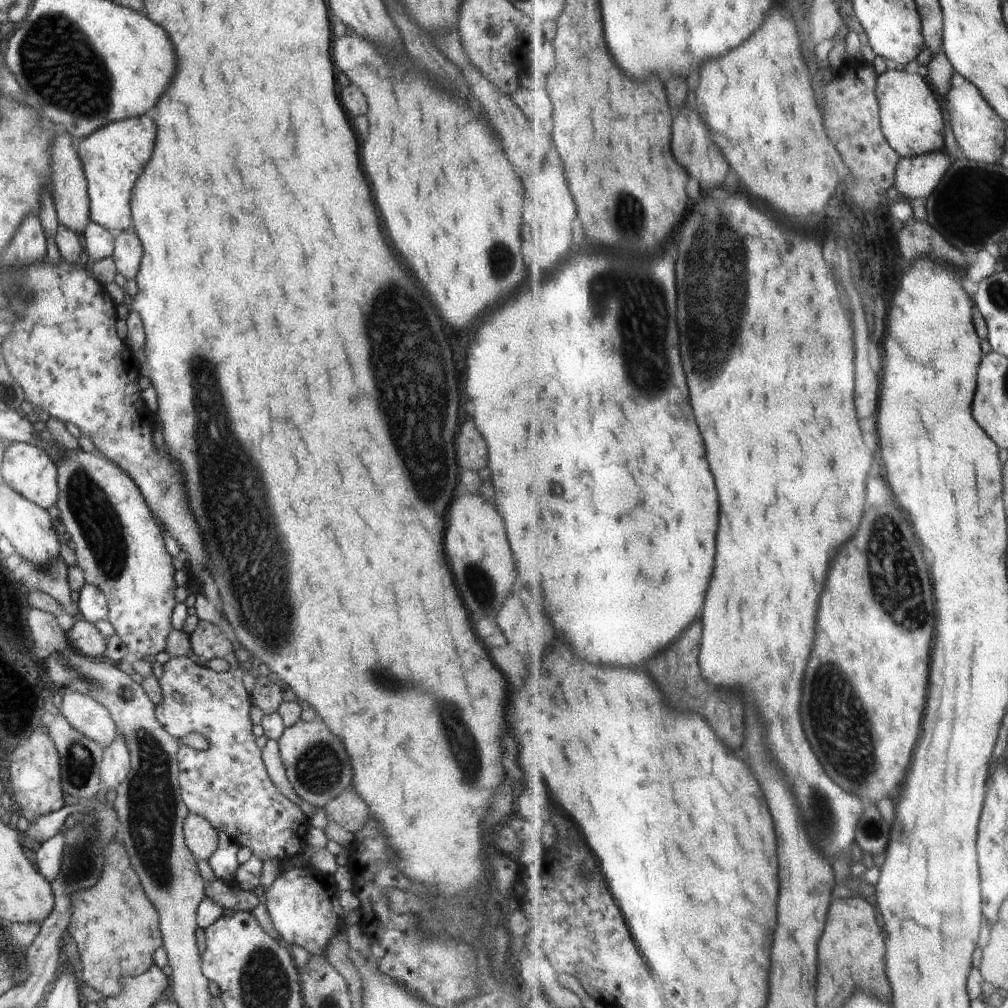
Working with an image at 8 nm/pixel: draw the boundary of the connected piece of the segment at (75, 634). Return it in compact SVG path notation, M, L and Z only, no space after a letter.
M76 620L72 628L66 631L70 646L82 656L91 659L103 659L106 652L107 639L94 624L85 620Z

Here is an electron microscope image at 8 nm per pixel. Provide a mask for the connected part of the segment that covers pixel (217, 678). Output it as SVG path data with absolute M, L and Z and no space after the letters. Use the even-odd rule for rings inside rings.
M199 620L197 628L189 634L192 654L186 658L171 658L163 665L163 674L159 679L162 700L156 705L156 720L170 736L184 738L192 732L202 734L208 740L206 750L194 750L186 744L178 747L177 762L179 768L179 786L181 798L189 812L202 816L217 831L222 830L236 844L246 846L256 858L262 862L277 858L281 862L302 854L307 845L306 835L309 830L308 818L299 806L288 800L282 792L272 784L264 766L261 749L256 745L256 736L252 732L250 708L252 701L249 692L244 688L242 676L245 668L234 655L234 646L226 637L223 629L206 620ZM222 658L230 667L224 673L217 673L206 662Z

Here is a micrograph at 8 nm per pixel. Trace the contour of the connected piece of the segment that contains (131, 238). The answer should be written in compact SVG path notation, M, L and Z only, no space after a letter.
M132 229L115 234L114 239L114 260L117 272L120 272L126 280L134 280L140 272L143 248L136 234Z

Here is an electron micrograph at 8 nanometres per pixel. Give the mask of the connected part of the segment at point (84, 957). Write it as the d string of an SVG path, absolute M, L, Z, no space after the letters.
M119 839L106 842L104 844L104 866L98 882L88 888L73 892L70 902L70 924L68 924L68 934L74 938L78 947L78 954L82 963L82 972L78 979L83 981L96 992L100 992L106 997L116 998L122 990L120 978L122 976L137 977L144 974L152 965L154 960L152 954L163 944L162 933L160 932L160 919L156 910L152 906L150 899L146 896L140 879L134 868L132 868L128 852L124 844Z

